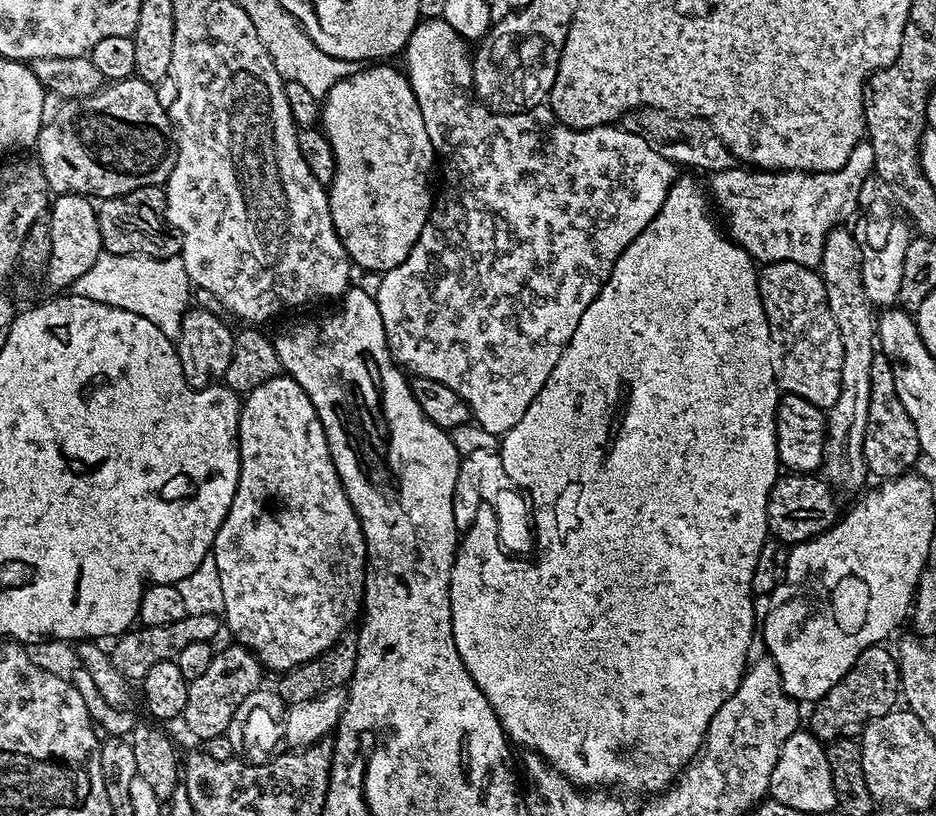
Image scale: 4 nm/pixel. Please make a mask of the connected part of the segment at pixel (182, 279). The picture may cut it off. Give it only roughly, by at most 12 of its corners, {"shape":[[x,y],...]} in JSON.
{"shape":[[102,254],[73,296],[176,338],[190,307],[180,256]]}

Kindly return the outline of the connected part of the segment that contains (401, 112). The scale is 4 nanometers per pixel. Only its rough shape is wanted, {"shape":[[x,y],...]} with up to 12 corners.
{"shape":[[364,66],[322,98],[348,257],[400,265],[438,157],[407,75]]}

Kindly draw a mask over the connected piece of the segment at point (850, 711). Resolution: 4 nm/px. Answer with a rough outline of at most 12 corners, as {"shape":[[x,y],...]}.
{"shape":[[887,647],[862,650],[815,701],[822,742],[863,732],[902,696]]}

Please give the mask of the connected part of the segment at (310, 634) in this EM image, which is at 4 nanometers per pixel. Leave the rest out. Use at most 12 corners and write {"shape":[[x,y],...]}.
{"shape":[[302,386],[243,397],[212,543],[265,669],[357,623],[362,526]]}

